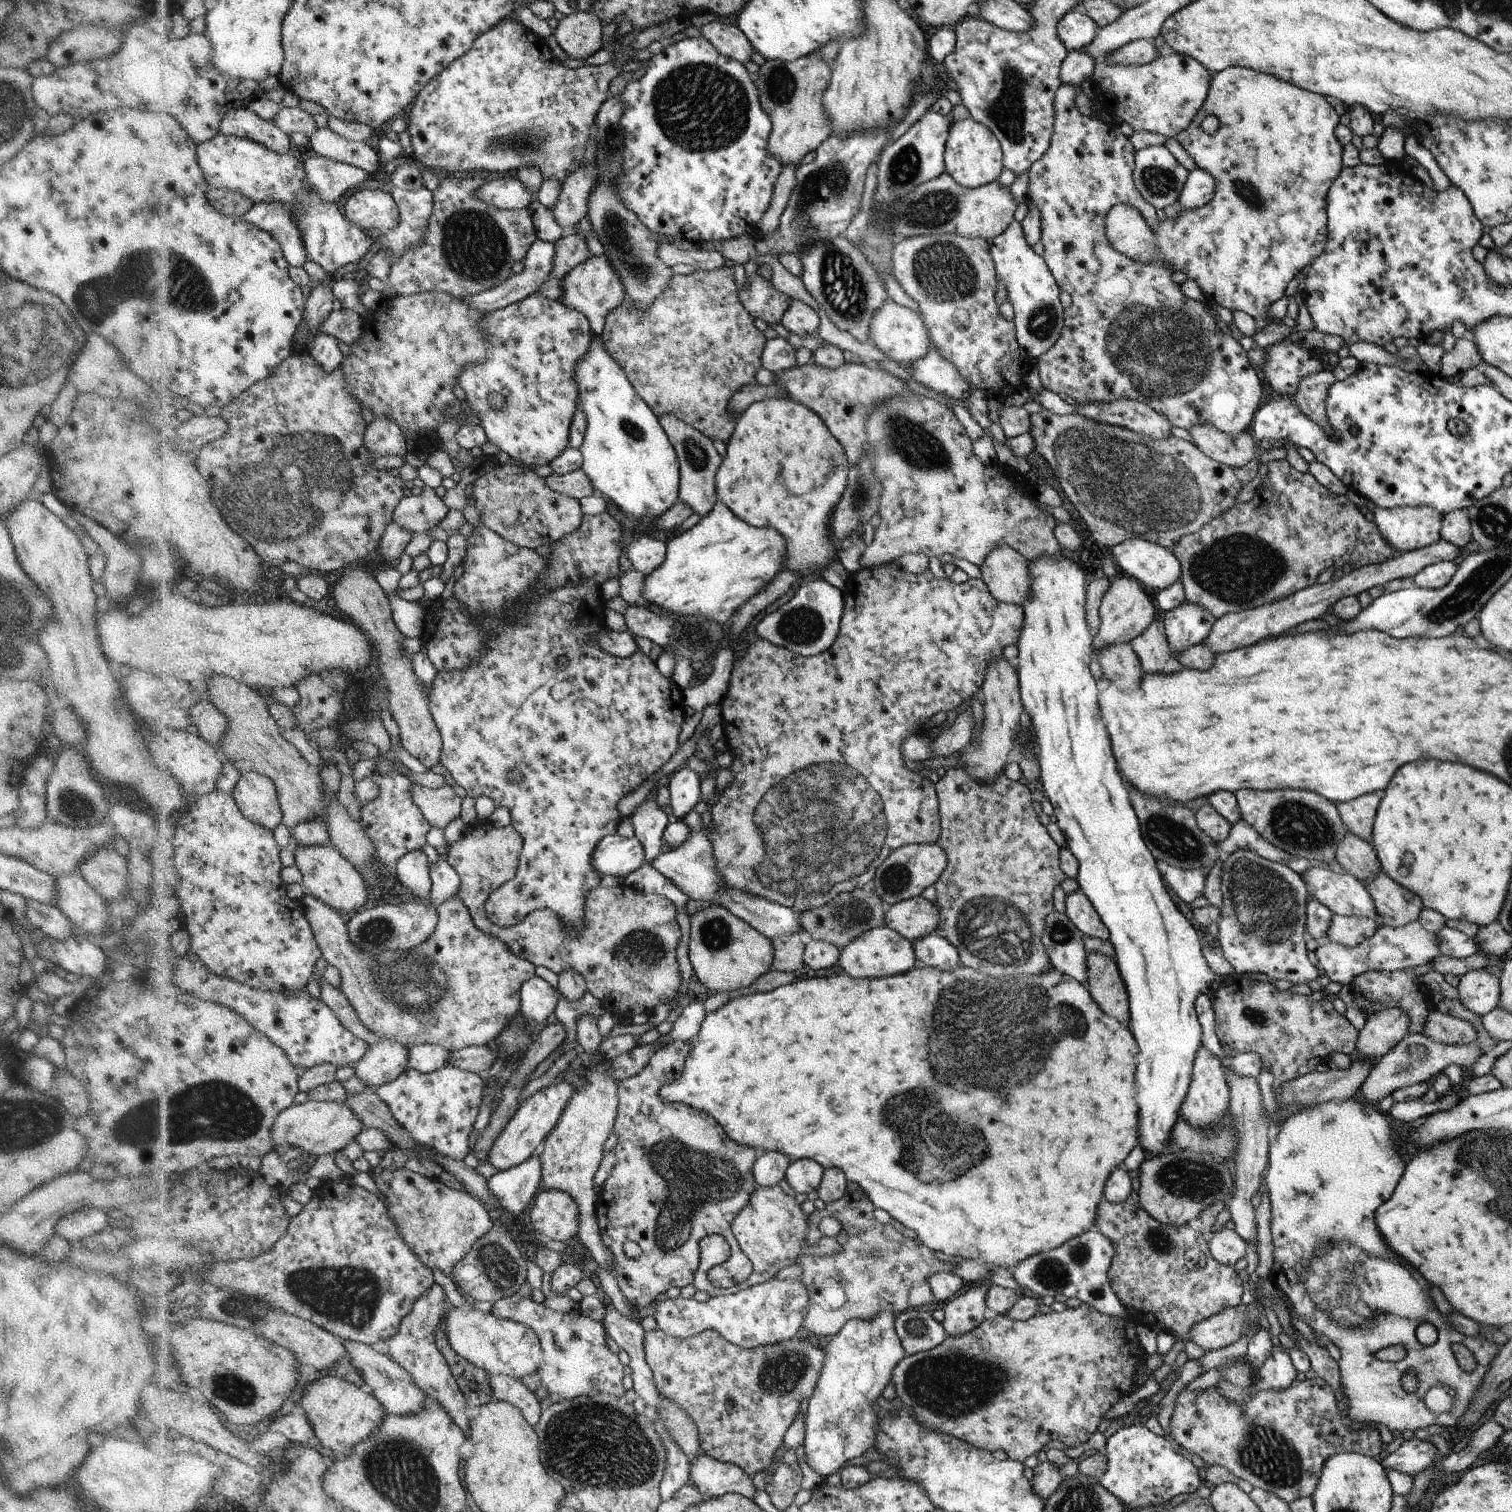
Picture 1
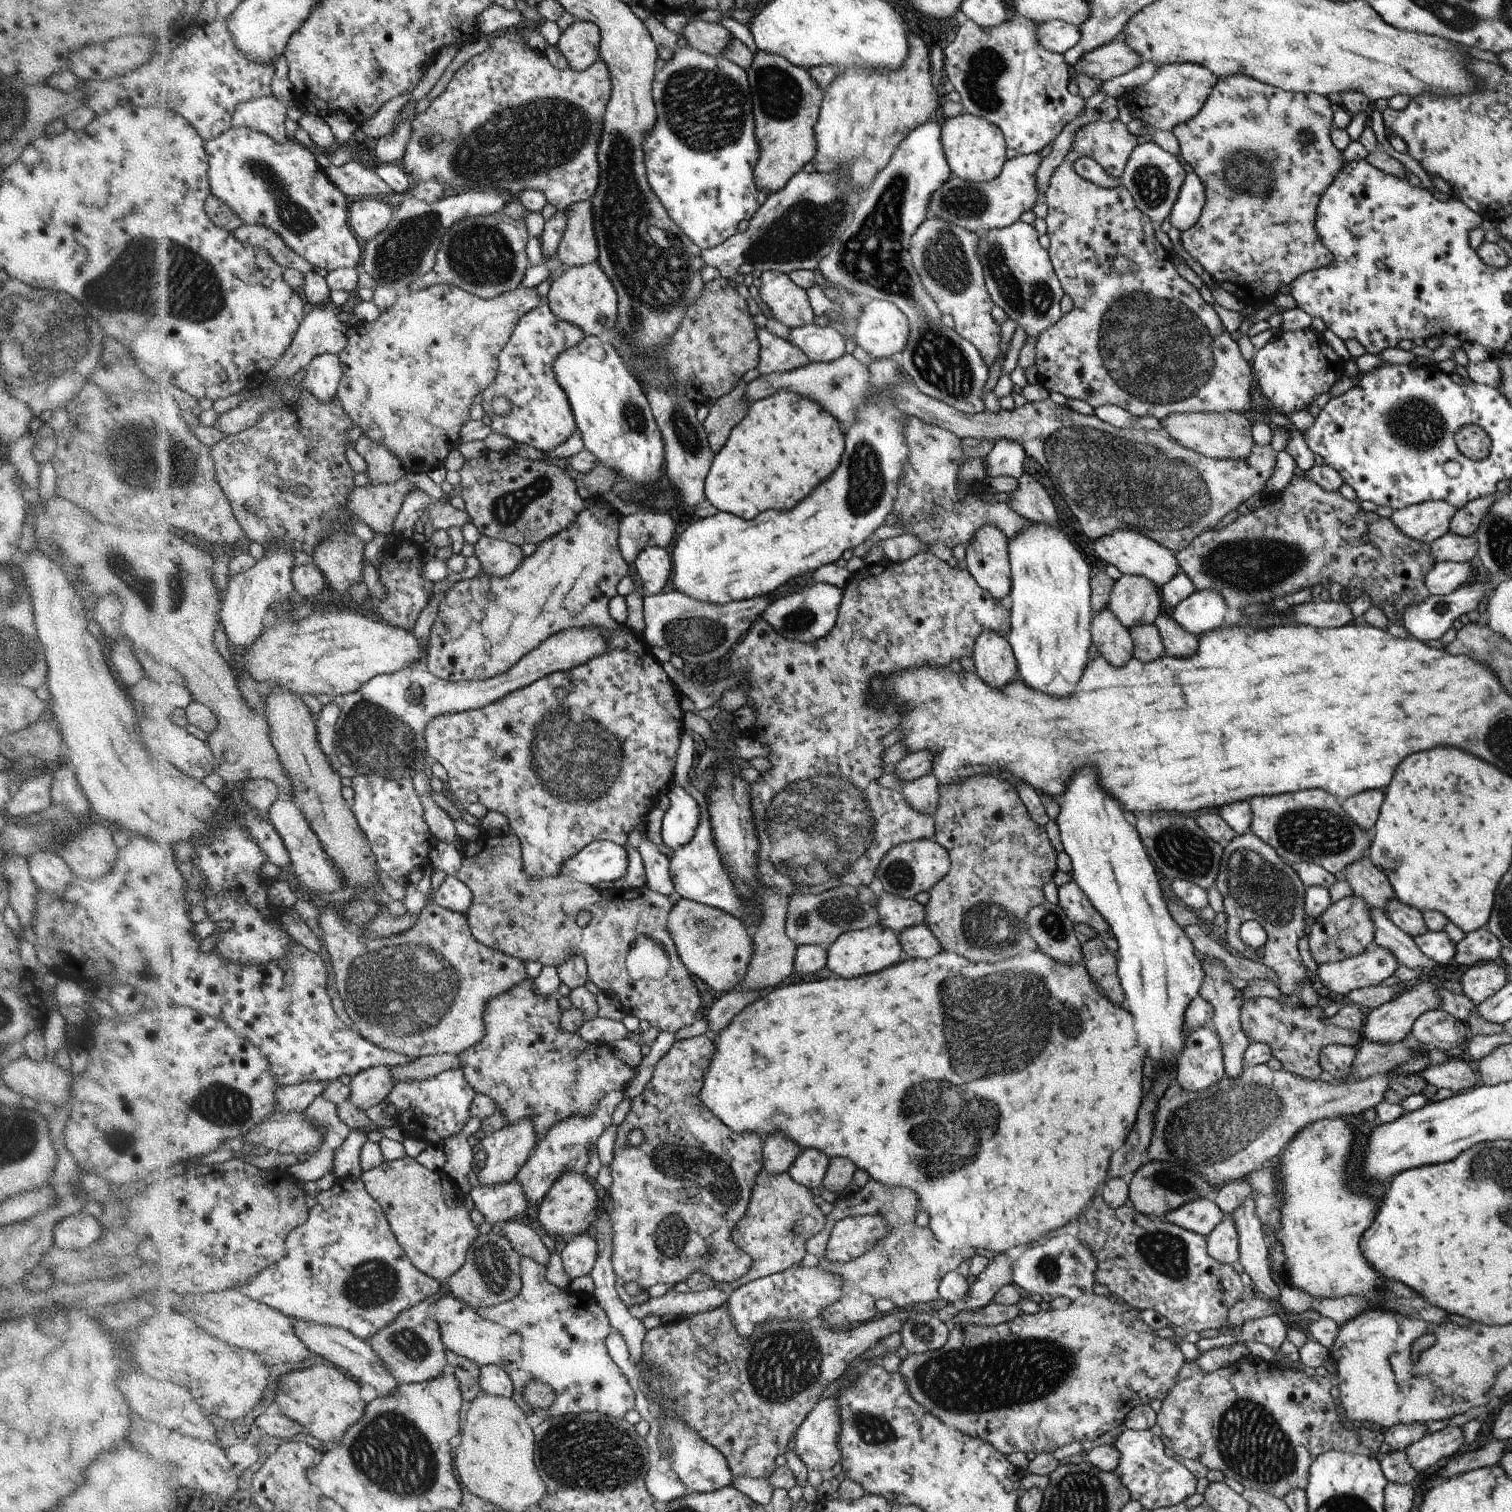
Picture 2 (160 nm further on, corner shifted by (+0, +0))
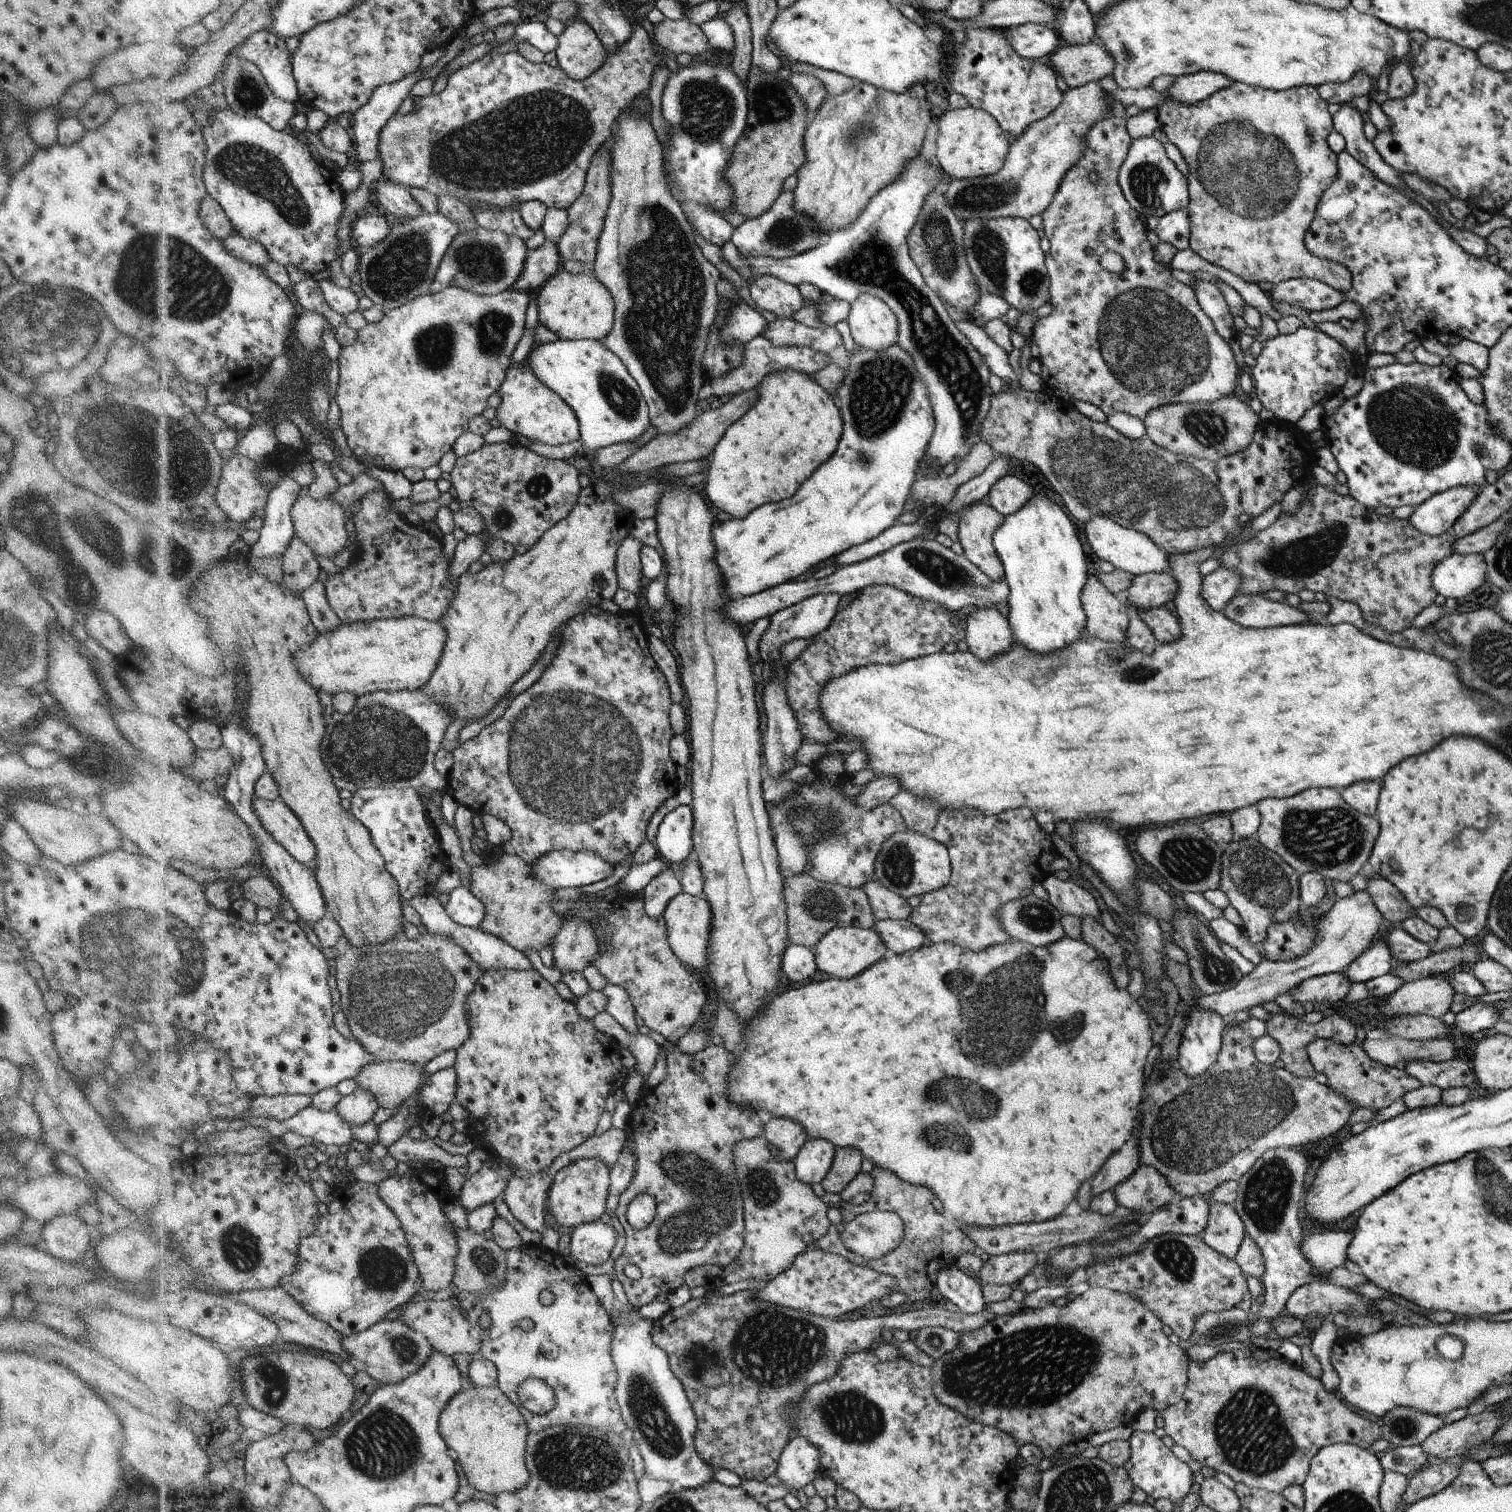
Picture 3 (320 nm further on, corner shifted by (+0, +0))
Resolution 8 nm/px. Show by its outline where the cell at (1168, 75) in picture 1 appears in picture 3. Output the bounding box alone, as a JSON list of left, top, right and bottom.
[1163,72,1232,105]

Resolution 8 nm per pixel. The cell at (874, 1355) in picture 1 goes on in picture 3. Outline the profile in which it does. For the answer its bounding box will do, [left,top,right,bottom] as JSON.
[775,1436,821,1488]

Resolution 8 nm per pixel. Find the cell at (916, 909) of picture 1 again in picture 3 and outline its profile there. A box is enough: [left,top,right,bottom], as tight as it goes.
[864,878,913,921]

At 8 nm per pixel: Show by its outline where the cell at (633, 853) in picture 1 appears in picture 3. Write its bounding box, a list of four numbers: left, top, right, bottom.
[530,849,614,889]

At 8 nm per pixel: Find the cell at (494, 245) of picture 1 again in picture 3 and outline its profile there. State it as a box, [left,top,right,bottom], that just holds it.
[430,226,526,295]

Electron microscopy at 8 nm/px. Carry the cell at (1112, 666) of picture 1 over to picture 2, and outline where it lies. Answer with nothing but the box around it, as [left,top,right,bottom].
[1092,608,1133,667]

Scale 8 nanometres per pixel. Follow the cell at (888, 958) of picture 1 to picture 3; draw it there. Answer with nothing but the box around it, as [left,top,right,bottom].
[812,927,888,979]

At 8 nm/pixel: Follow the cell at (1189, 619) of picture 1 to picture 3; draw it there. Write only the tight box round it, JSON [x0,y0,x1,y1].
[1202,567,1242,612]

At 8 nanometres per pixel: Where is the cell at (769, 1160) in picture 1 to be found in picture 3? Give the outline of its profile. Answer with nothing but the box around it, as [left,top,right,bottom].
[763,1117,808,1161]

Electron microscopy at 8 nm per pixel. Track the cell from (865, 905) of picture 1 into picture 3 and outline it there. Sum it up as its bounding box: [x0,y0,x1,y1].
[785,872,877,949]

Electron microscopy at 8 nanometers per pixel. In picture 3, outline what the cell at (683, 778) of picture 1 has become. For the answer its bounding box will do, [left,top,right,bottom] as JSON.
[657,805,693,864]

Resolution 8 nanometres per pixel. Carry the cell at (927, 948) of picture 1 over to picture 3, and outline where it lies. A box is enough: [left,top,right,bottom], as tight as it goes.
[873,919,927,955]

